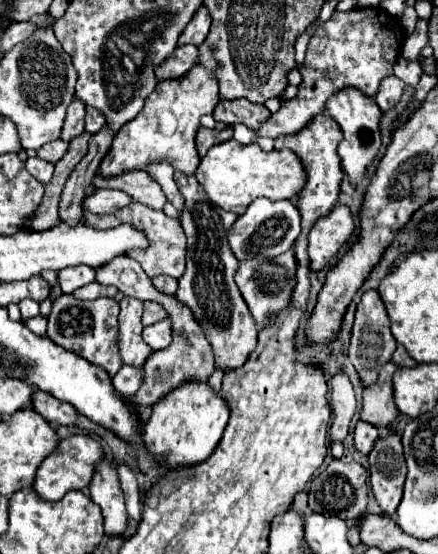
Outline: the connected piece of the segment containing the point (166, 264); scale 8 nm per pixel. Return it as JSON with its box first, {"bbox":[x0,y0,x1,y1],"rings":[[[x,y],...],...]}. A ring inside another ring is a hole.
{"bbox":[82,201,186,279],"rings":[[[134,201],[134,203],[130,203],[130,207],[124,207],[122,211],[116,211],[110,215],[96,215],[96,213],[84,211],[82,223],[88,227],[94,227],[94,229],[112,229],[120,223],[128,223],[128,225],[144,231],[144,235],[148,239],[148,249],[146,251],[126,251],[126,255],[132,257],[134,261],[138,261],[150,279],[154,279],[156,275],[170,275],[174,279],[180,279],[184,269],[186,269],[186,237],[184,237],[184,231],[180,227],[180,221],[170,219],[168,215],[164,215],[164,211],[154,211],[154,209]]]}

